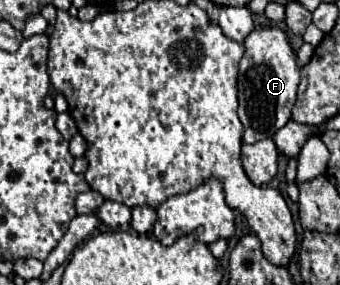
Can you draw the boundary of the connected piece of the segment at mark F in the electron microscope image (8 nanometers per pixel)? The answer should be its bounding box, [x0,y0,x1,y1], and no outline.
[238,27,300,143]

